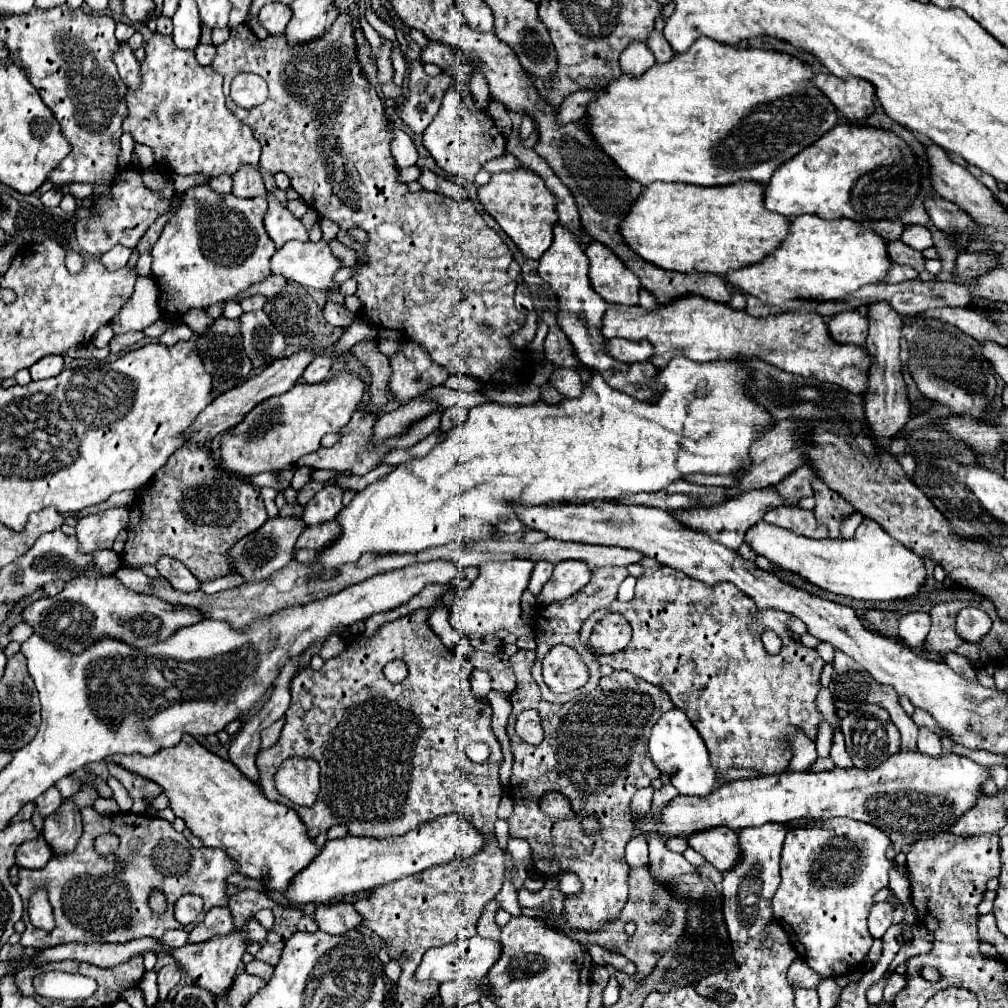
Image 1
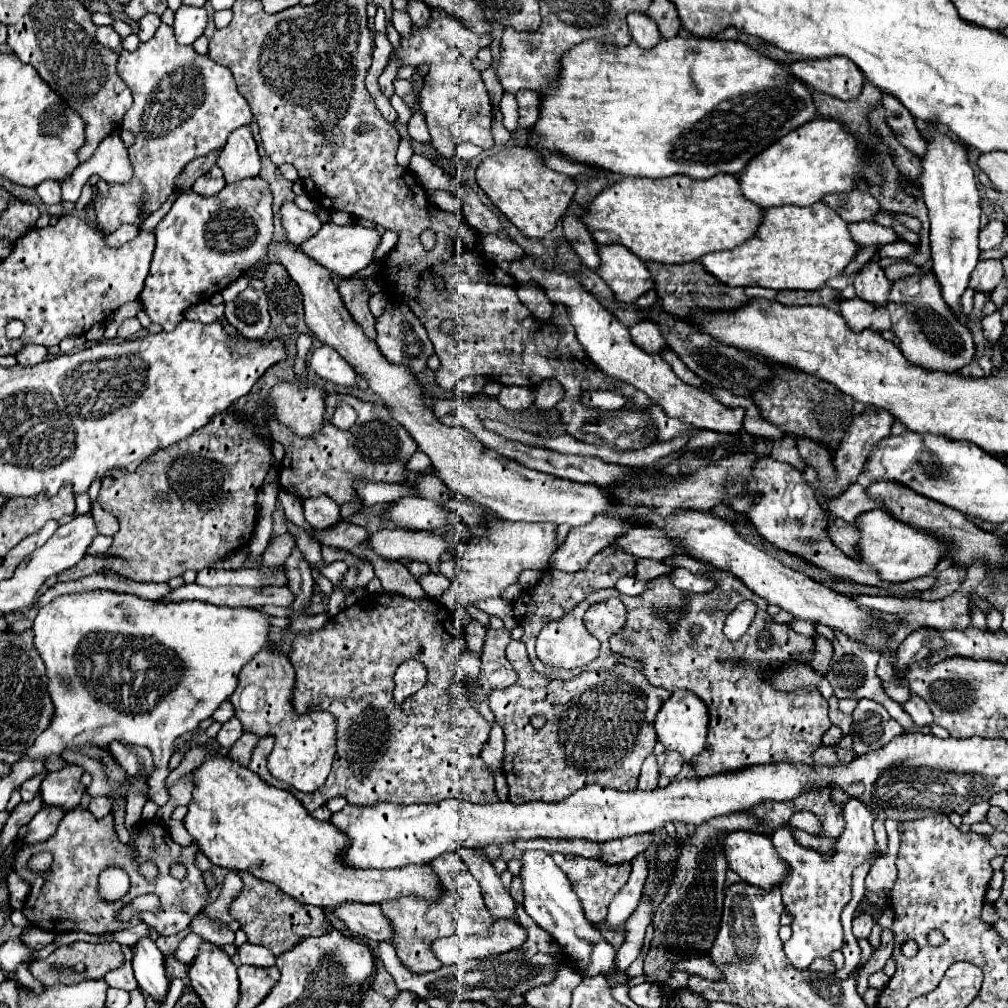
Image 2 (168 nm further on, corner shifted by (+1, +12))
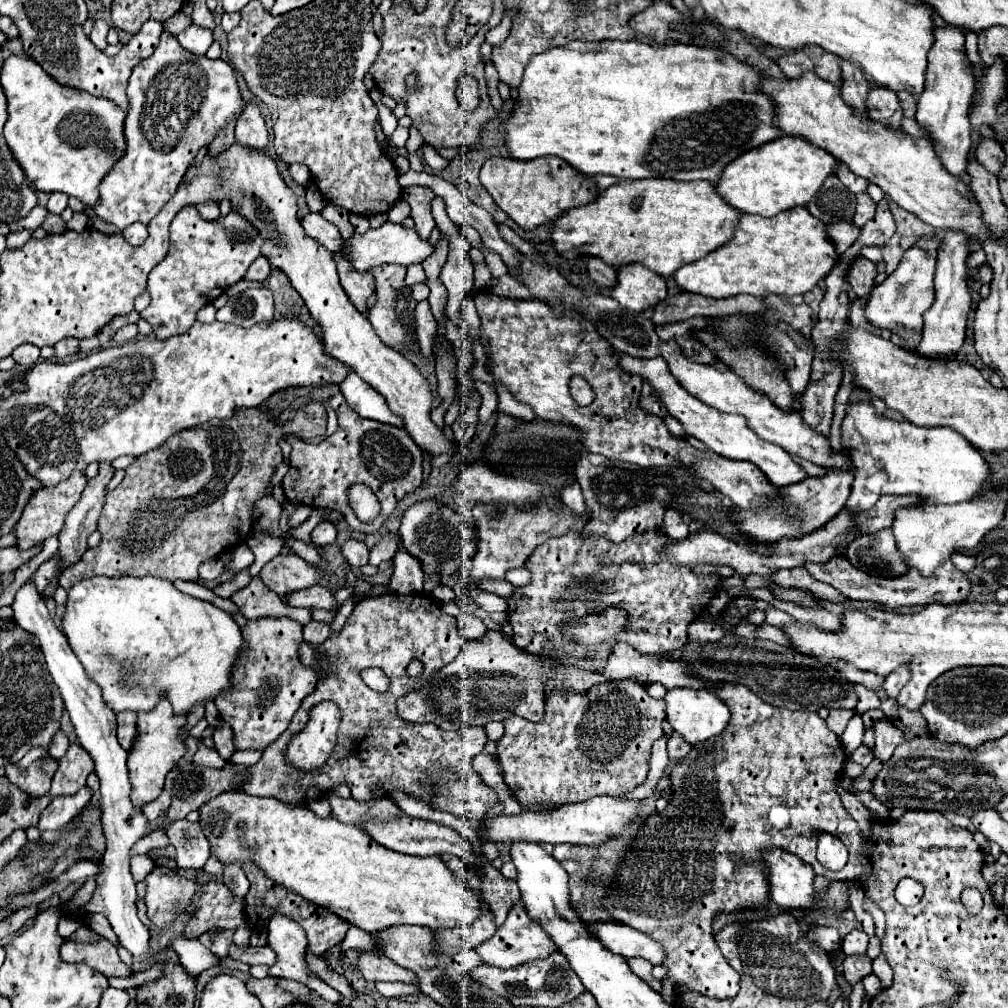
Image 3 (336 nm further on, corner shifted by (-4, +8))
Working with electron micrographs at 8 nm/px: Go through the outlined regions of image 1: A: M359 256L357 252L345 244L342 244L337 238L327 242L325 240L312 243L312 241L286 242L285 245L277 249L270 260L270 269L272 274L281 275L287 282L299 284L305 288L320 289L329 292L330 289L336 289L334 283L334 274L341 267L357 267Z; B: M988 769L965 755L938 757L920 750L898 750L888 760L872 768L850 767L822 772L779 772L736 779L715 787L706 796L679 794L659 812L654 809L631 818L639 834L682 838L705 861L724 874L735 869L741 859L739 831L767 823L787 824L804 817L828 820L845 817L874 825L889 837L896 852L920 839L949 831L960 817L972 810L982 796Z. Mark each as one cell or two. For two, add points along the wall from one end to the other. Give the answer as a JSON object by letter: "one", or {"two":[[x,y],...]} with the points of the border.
{"A":{"two":[[328,242],[329,250],[343,266]]},"B":{"two":[[738,832],[725,826],[716,826],[713,829],[695,833],[687,840]]}}

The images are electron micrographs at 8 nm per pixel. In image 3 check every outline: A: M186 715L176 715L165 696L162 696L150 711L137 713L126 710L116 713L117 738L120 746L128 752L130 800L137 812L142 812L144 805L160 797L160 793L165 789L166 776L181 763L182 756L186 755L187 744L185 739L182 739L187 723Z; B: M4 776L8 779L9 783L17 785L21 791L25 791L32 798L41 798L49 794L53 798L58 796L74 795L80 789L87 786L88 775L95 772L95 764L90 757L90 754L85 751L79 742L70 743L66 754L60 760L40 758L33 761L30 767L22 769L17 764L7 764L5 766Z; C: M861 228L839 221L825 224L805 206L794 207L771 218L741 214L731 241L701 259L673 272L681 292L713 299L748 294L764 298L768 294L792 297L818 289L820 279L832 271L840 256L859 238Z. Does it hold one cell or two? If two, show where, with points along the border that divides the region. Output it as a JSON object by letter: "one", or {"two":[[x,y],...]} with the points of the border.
{"A":{"two":[[138,713],[135,716],[134,742],[126,751]]},"B":{"two":[[58,760],[55,773],[50,781],[49,793]]},"C":{"two":[[825,224],[826,235],[834,244],[839,256]]}}

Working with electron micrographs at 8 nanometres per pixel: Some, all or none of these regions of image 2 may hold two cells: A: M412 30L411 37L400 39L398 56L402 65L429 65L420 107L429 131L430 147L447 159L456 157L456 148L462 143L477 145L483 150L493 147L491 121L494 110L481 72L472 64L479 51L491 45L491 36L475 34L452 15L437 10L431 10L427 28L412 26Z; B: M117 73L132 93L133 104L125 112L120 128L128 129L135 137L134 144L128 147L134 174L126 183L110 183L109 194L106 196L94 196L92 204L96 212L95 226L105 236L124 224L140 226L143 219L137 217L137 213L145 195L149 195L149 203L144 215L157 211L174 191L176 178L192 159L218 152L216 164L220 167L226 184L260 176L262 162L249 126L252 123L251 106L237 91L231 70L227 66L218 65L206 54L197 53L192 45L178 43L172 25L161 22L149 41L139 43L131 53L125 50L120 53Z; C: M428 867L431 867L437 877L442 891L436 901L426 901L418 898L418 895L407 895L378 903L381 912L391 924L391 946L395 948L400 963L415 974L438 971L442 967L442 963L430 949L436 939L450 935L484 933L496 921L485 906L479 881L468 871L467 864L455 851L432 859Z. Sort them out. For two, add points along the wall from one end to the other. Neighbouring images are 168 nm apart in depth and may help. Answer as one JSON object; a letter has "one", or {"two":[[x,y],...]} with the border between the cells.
{"A":"one","B":{"two":[[248,126],[243,125],[236,128],[226,138],[226,142],[220,152]]},"C":"one"}

